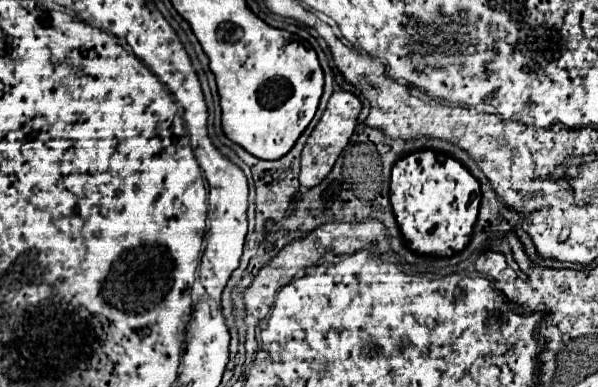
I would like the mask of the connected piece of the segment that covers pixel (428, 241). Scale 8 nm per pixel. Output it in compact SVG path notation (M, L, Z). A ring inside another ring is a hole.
M420 150L394 164L390 204L406 246L412 252L450 258L462 252L472 238L480 204L480 184L458 160L434 150Z

